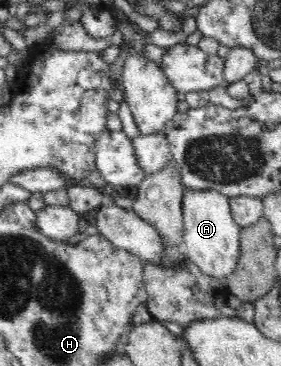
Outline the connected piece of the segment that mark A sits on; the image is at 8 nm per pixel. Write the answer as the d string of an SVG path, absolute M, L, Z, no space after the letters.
M186 189L183 203L183 241L188 247L185 258L188 258L203 274L226 283L226 278L235 273L240 258L241 227L232 219L229 199L216 192L192 193Z

